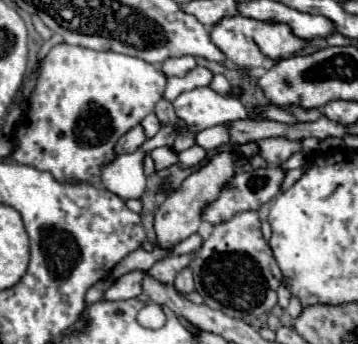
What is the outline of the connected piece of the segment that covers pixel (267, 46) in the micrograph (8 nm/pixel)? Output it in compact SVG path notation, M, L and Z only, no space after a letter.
M233 16L233 18L225 18L217 24L211 26L209 36L213 40L213 44L225 54L225 58L243 70L251 70L251 68L273 68L279 60L285 60L289 56L293 56L297 50L301 50L303 46L307 46L309 42L299 40L293 36L293 32L289 30L289 26L285 24L267 24L267 22L259 22L259 20L251 20L245 16Z

